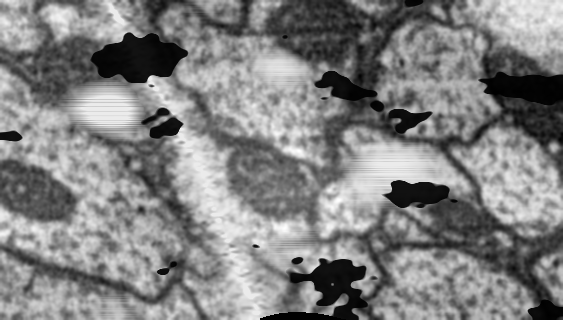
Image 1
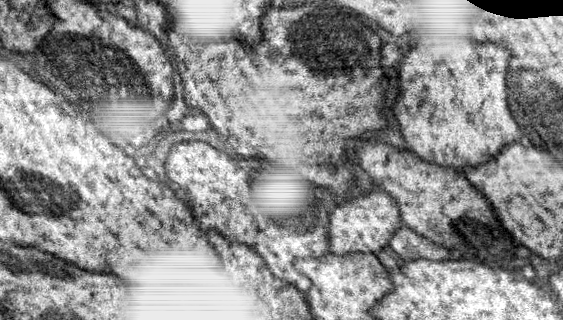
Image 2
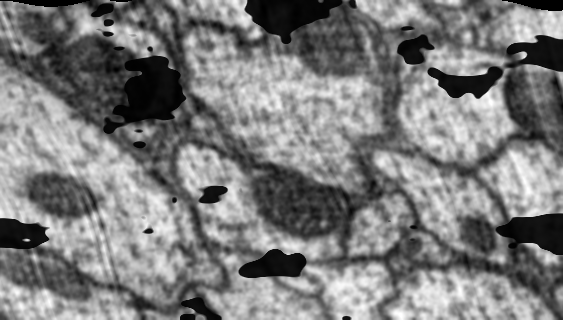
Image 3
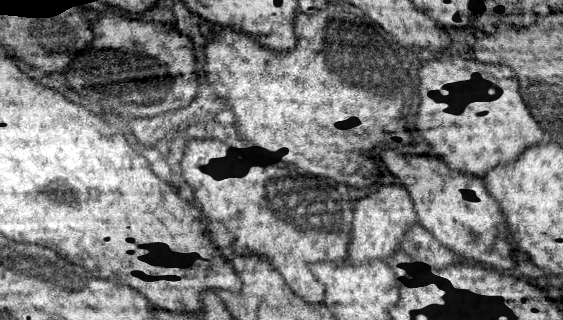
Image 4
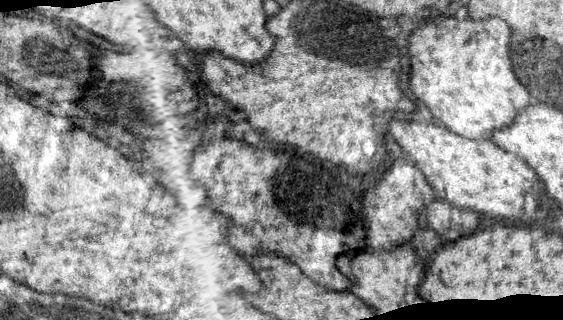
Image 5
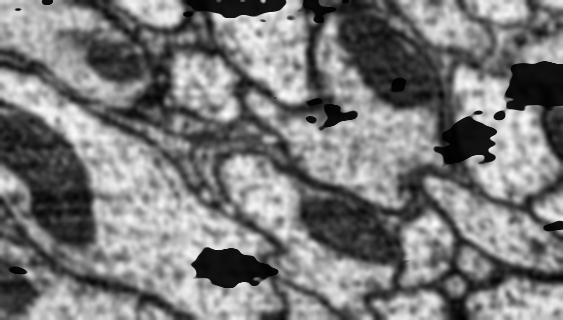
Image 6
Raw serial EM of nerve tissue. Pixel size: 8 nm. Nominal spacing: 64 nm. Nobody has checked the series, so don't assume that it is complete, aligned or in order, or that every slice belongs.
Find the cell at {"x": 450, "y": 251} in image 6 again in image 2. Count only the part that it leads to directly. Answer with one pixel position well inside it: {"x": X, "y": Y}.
{"x": 363, "y": 226}

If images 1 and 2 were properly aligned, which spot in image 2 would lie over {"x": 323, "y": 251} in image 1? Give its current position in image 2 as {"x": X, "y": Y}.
{"x": 323, "y": 261}

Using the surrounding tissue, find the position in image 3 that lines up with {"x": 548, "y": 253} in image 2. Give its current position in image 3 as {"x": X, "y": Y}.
{"x": 542, "y": 255}

